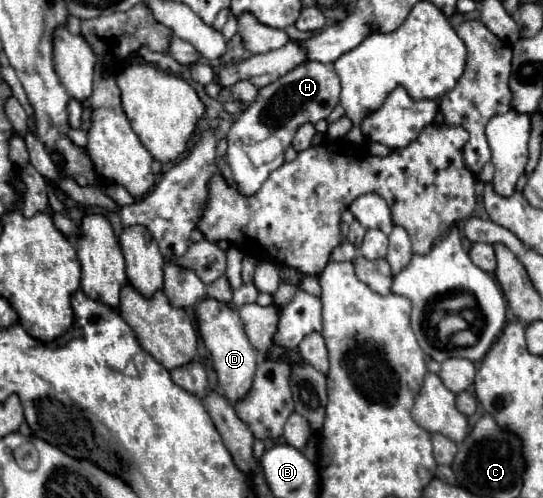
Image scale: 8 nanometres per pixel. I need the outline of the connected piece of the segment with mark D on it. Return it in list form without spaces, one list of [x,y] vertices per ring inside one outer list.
[[[206,297],[196,305],[196,319],[198,319],[198,329],[202,335],[202,341],[212,355],[212,363],[214,363],[214,371],[218,373],[220,389],[224,391],[228,401],[232,401],[232,403],[240,401],[252,385],[258,353],[250,345],[250,341],[244,337],[244,327],[238,317],[238,311],[232,309],[228,303],[220,303],[212,297]]]

